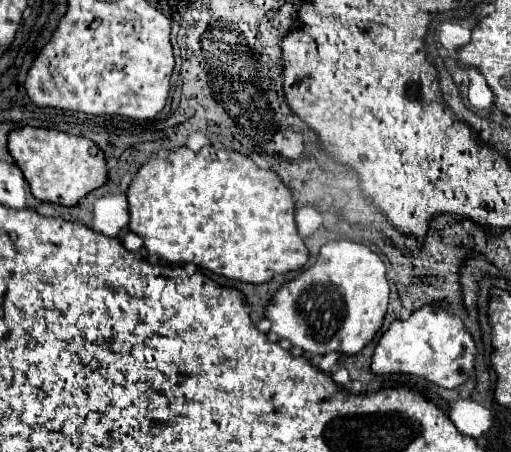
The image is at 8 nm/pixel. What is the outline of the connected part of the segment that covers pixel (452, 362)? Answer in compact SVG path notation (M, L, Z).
M423 306L407 320L395 320L389 326L375 348L371 370L375 374L415 374L441 388L457 388L473 374L475 354L475 340L459 316L441 306Z

